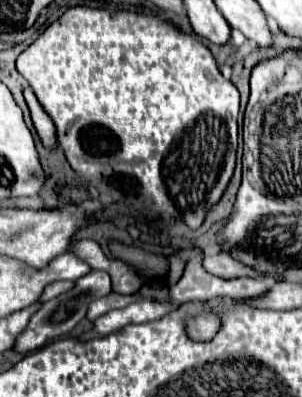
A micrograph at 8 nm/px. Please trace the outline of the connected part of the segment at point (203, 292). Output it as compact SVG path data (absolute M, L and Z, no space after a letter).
M192 259L182 279L170 287L170 295L178 299L178 303L186 301L206 301L214 297L232 297L232 299L246 299L254 295L262 295L270 287L268 281L252 279L252 277L238 277L238 279L220 279L210 275L202 269L198 259Z

